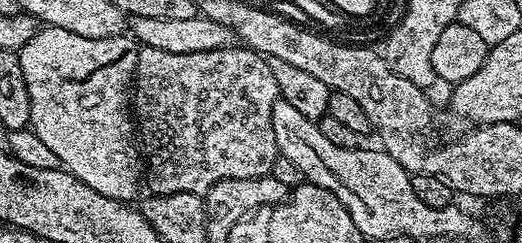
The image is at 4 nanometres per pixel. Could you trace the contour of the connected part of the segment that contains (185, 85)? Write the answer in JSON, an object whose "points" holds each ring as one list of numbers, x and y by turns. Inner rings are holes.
{"points":[[232,44,213,52,161,52,161,48,142,47,133,79,133,114,137,119,137,134,141,139,141,154,145,159,145,186,147,182,148,188,151,189,148,191,152,195,189,192,203,196,218,182,249,180,270,174,275,158,280,157,277,136,273,136,273,104,278,101,280,97,277,80,273,80,273,72,269,68,267,58,242,44]]}

